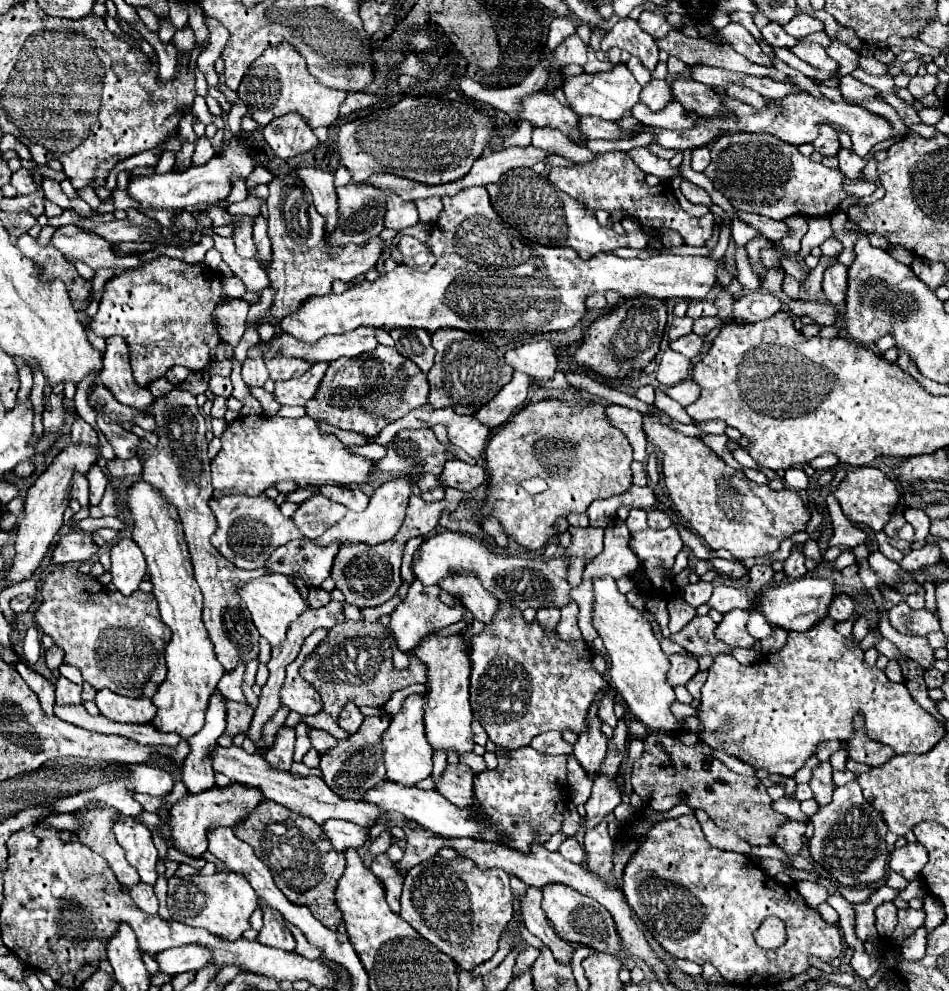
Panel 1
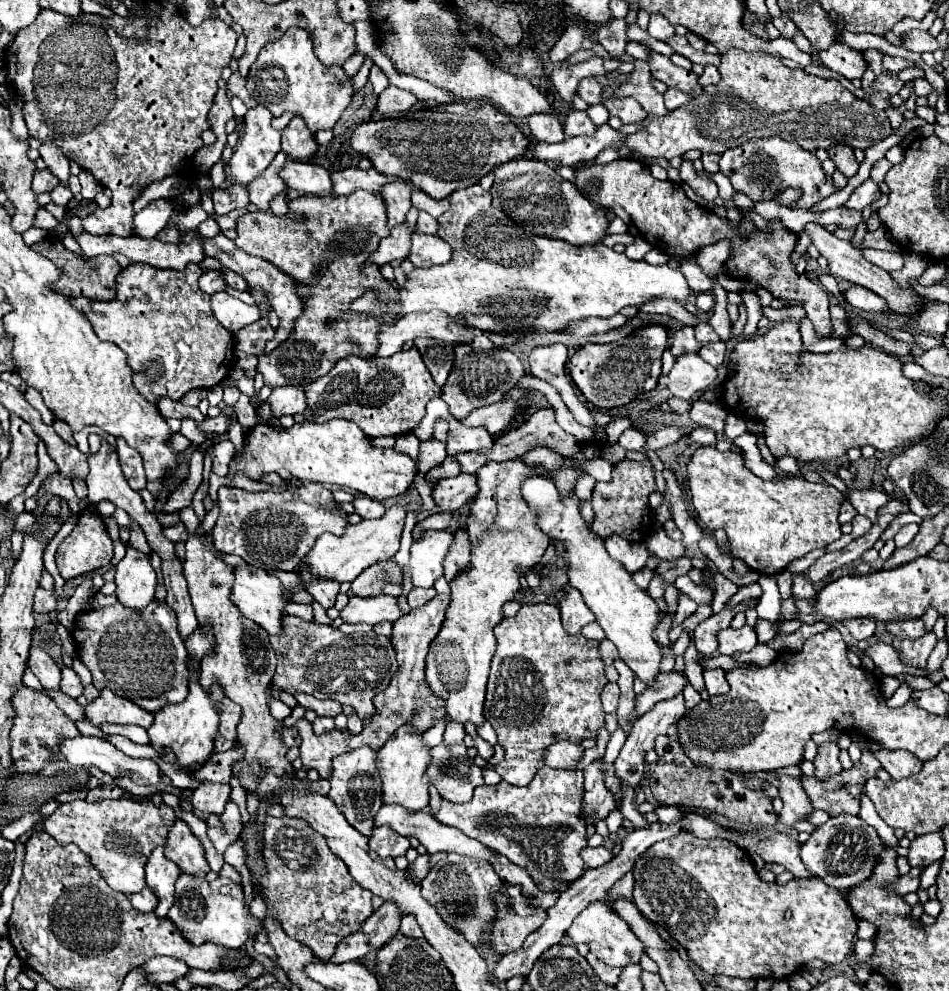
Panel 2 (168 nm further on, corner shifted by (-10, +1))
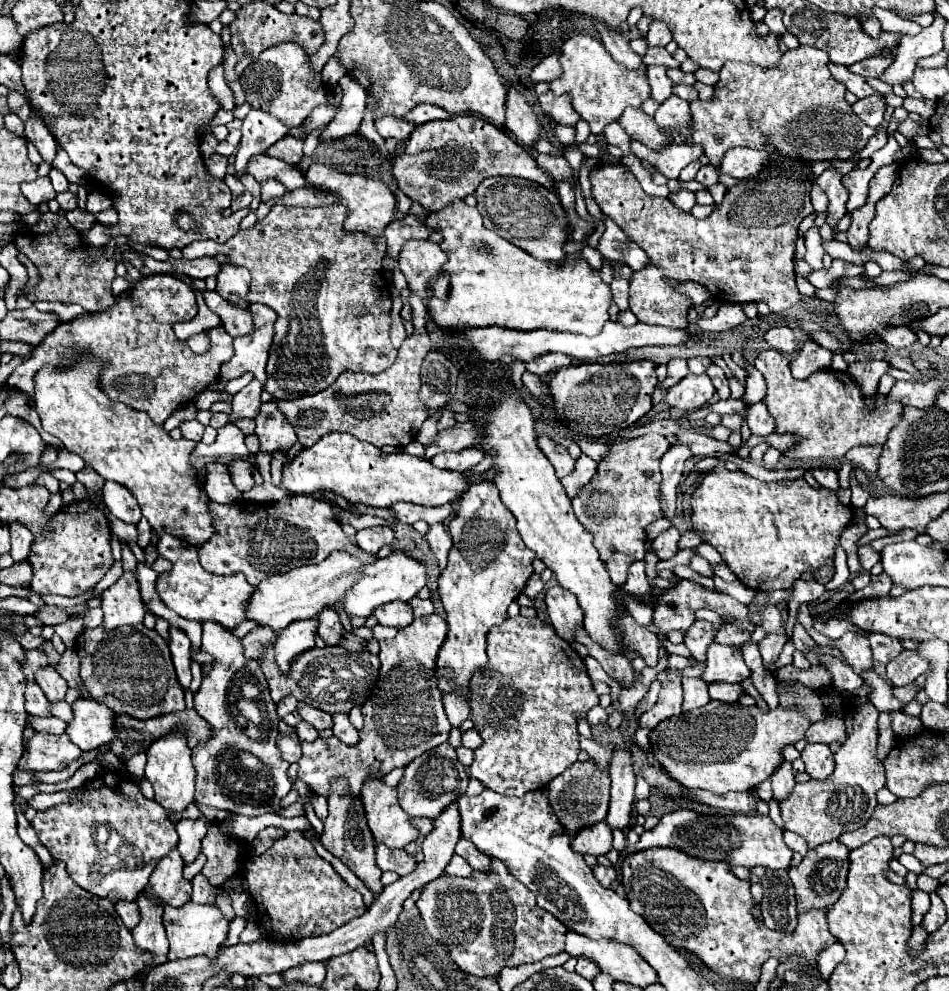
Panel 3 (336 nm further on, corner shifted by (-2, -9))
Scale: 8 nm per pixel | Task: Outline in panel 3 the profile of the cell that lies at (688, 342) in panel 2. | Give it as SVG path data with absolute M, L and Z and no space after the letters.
M682 357L670 359L670 361L668 361L668 377L664 379L662 387L668 389L668 387L672 387L674 383L678 383L678 381L680 381L682 377L686 377L686 375L688 375L688 363L686 363L686 359L682 359Z

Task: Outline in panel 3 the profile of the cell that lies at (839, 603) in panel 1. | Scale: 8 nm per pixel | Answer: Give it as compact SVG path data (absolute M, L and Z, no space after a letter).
M814 627L808 631L808 634L818 645L836 647L844 653L846 661L856 673L862 673L864 669L872 667L872 651L868 645L868 637L860 633L844 633L838 640L831 640L823 637Z

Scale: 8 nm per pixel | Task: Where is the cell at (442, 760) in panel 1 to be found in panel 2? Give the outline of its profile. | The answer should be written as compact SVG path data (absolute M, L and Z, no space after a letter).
M448 721L446 733L444 733L443 737L446 743L458 743L458 741L462 741L466 737L464 725L462 723L456 723L456 721Z

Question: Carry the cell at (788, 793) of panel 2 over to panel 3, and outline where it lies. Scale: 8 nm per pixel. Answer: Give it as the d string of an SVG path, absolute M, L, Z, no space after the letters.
M784 761L778 771L774 771L774 775L770 777L772 781L772 791L774 791L774 801L782 801L786 799L786 795L790 795L790 789L794 789L794 773L788 761Z

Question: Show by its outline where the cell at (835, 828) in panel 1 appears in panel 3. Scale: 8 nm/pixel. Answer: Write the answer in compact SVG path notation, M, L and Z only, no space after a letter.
M840 839L824 843L822 847L808 849L808 853L800 861L800 865L788 869L790 881L796 889L798 911L802 913L806 909L828 909L830 905L834 905L834 901L846 889L848 869L850 869L850 849L844 843L840 843Z

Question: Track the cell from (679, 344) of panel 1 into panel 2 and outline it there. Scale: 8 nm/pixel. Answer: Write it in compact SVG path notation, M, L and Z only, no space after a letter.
M716 341L716 343L704 345L704 347L698 351L698 355L700 355L704 361L708 361L710 365L714 365L714 367L722 367L724 361L726 361L726 343Z

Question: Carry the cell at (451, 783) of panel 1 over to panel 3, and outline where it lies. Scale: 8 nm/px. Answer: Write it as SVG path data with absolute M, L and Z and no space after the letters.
M442 743L434 747L434 751L428 751L426 755L420 755L418 759L406 765L404 777L398 783L398 799L408 815L436 819L450 803L466 795L466 787L468 787L468 775L464 765L456 757L456 749L448 743Z

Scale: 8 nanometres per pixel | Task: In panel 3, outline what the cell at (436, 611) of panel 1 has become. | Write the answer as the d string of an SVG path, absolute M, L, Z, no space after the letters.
M432 613L432 615L426 615L426 617L414 619L406 629L400 629L394 639L382 639L380 641L378 657L380 657L382 667L380 667L380 677L378 677L378 683L376 683L370 699L362 705L364 727L360 731L360 741L356 745L344 745L334 735L328 739L320 737L312 743L300 741L302 743L302 757L298 761L298 765L300 765L298 777L314 793L328 797L330 795L330 781L334 777L346 777L348 783L350 783L350 793L358 795L362 783L370 777L370 773L380 771L380 773L386 775L394 767L408 765L418 755L438 747L440 743L444 743L448 739L450 723L448 723L448 717L444 713L442 697L440 697L440 691L438 691L436 679L434 679L434 659L436 659L436 653L438 653L442 641L446 639L446 631L448 631L446 619Z

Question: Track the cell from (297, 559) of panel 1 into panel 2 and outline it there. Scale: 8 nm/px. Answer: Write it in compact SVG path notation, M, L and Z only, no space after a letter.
M310 581L310 589L308 593L324 607L330 609L336 603L336 595L338 595L338 583L336 581Z

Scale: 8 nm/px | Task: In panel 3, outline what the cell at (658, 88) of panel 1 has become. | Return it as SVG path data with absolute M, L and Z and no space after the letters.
M670 95L660 109L654 113L654 119L660 127L672 127L672 129L680 129L686 127L692 119L690 119L690 107L686 101L682 101L676 95Z

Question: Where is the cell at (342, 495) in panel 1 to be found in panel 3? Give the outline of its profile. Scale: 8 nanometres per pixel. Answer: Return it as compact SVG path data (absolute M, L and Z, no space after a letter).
M370 527L370 529L360 529L356 533L356 543L366 553L378 553L382 545L394 543L394 539L396 537L390 527Z

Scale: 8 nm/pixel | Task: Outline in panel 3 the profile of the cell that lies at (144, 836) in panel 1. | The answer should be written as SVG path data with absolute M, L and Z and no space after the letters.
M138 895L136 899L138 907L140 907L140 923L132 929L132 937L134 943L144 949L150 951L154 955L154 965L166 963L166 953L168 953L168 939L164 933L164 925L162 925L162 903L154 903L152 899L146 899L146 895Z

